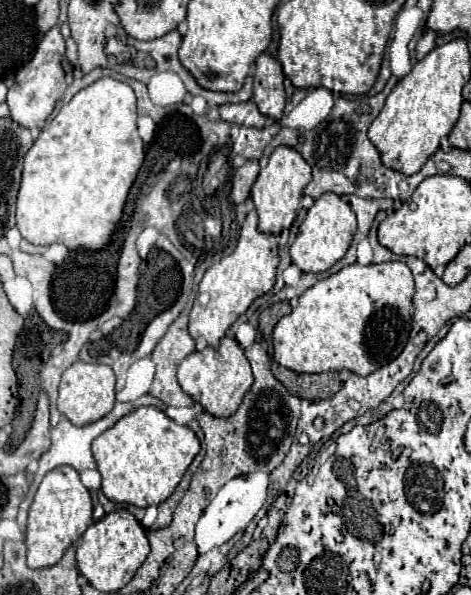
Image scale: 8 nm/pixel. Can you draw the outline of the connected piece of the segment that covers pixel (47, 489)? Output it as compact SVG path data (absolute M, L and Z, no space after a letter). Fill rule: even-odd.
M68 465L52 469L42 479L28 515L28 529L26 529L28 567L44 569L56 565L66 553L66 549L72 543L76 543L90 525L92 525L92 499L88 489L80 483L80 475Z

